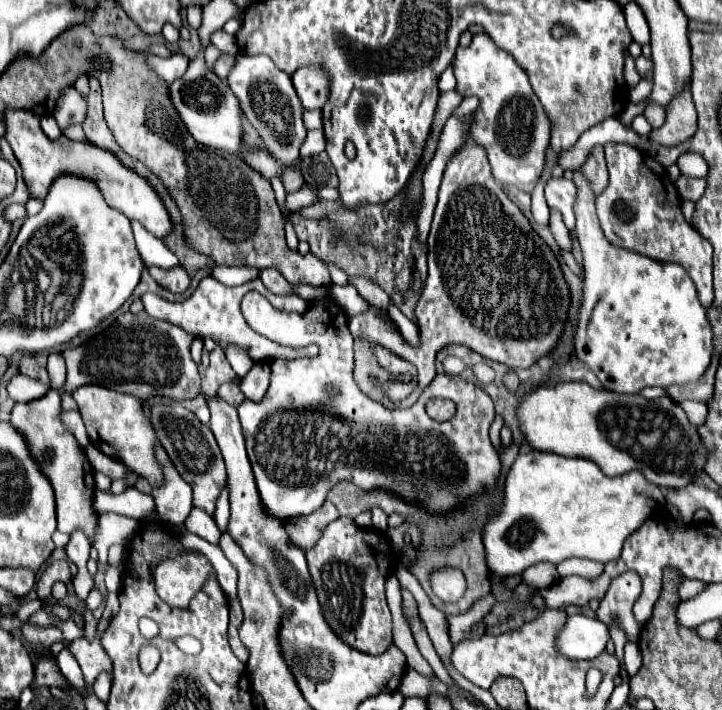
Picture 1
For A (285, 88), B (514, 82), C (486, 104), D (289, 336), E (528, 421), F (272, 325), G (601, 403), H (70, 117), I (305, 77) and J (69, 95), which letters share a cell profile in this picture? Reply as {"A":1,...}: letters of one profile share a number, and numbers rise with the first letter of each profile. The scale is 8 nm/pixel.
{"A":1,"B":2,"C":2,"D":3,"E":4,"F":3,"G":4,"H":5,"I":6,"J":5}

